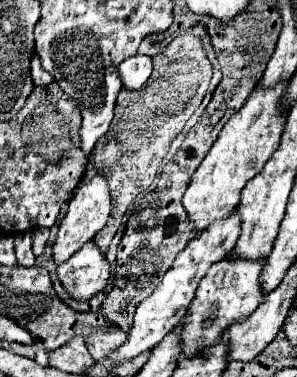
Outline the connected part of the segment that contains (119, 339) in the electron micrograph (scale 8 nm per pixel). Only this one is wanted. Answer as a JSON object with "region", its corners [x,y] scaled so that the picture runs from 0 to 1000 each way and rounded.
{"region":[[[374,862],[367,873],[327,873],[313,889],[293,894],[300,936],[313,942],[320,958],[347,958],[354,947],[367,947],[367,936],[380,926],[394,926],[401,915],[421,910],[421,894],[428,894],[428,883],[387,862]]]}

